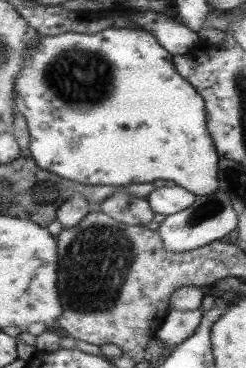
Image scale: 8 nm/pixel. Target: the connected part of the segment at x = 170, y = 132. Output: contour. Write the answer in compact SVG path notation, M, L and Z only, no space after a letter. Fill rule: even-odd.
M111 26L95 34L85 34L79 31L71 31L57 35L41 35L37 45L29 45L25 49L25 63L21 74L17 78L17 107L28 120L32 132L32 144L29 150L35 160L45 170L61 175L63 178L71 179L88 185L113 185L116 187L126 186L130 183L152 183L154 180L173 180L181 188L189 190L195 196L214 193L219 188L217 149L207 131L207 111L205 101L173 65L173 55L167 52L155 35L139 29L130 29L119 26Z

